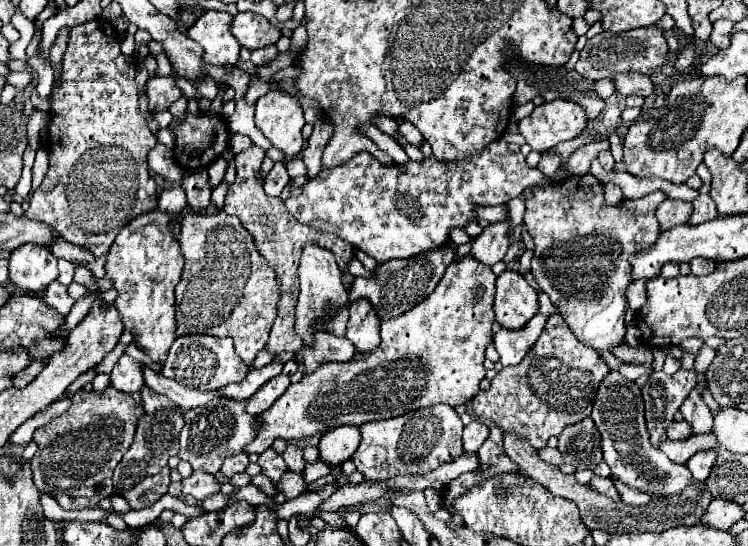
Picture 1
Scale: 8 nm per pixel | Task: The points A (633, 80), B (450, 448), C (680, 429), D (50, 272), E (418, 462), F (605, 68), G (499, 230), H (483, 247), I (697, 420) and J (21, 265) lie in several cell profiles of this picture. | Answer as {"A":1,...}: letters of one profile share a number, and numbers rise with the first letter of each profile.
{"A":1,"B":2,"C":3,"D":4,"E":2,"F":5,"G":6,"H":6,"I":7,"J":4}

